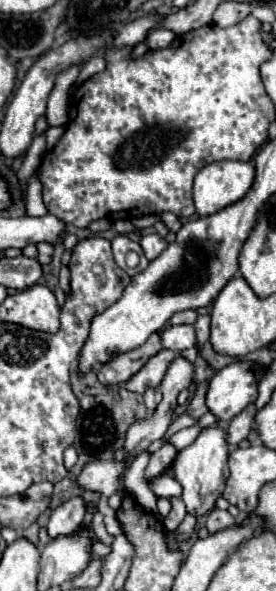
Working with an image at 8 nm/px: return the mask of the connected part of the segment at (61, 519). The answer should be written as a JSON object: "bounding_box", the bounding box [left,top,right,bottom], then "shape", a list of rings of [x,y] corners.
{"bounding_box":[48,498,84,540],"shape":[[[70,498],[62,506],[58,506],[48,522],[48,536],[54,540],[58,536],[72,536],[78,532],[84,518],[84,500]]]}

